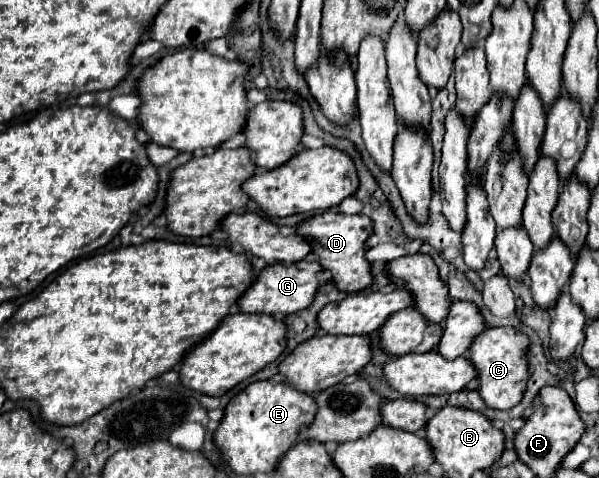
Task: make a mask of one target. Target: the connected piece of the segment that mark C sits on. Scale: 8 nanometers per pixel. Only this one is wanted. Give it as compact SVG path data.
M489 327L481 331L471 347L467 359L473 363L477 371L477 393L491 409L511 409L521 401L521 395L525 391L529 371L525 361L527 351L527 337L513 327Z

